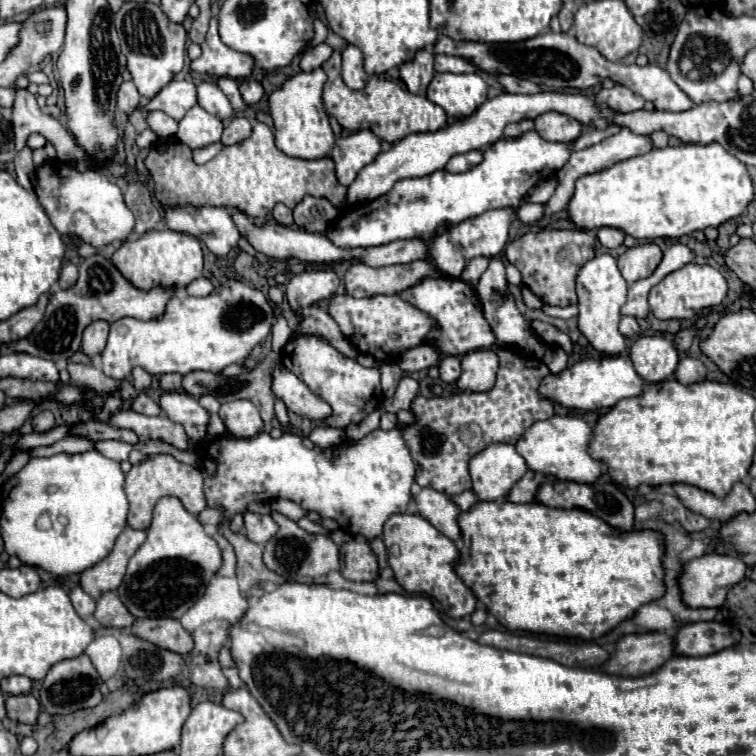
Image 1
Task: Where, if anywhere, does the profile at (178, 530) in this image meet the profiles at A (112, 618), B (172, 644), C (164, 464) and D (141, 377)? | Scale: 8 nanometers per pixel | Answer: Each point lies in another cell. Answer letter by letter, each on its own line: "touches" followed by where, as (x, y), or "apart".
A: touches (125, 605)
B: touches (158, 617)
C: touches (175, 498)
D: apart

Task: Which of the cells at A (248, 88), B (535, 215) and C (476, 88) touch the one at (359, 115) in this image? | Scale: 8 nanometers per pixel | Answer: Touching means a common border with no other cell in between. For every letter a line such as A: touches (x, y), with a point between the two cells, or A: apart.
A: apart
B: apart
C: touches (437, 104)

